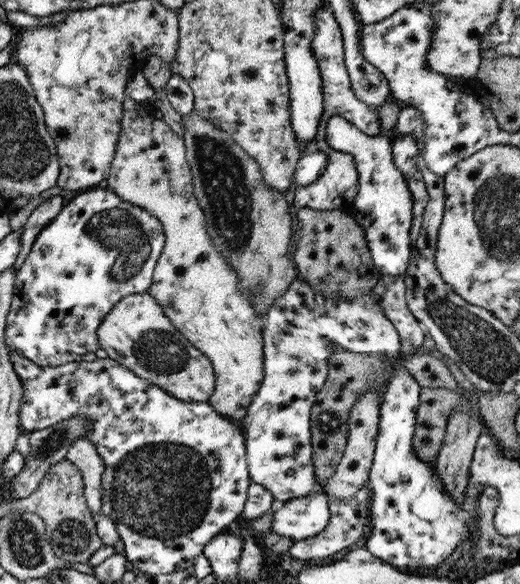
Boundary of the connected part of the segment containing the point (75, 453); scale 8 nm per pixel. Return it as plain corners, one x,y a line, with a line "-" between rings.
78,438
67,451
66,460
77,465
87,482
87,505
91,507
92,514
101,514
101,497
103,487
101,484
105,463
98,455
94,444
86,438

